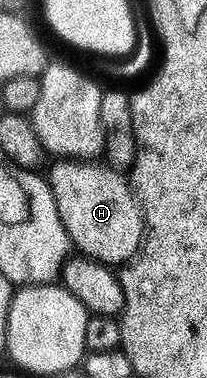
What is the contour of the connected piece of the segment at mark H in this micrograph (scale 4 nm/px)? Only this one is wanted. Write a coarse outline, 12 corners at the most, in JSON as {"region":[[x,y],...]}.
{"region":[[112,163],[47,172],[69,243],[100,264],[141,251],[145,217]]}

